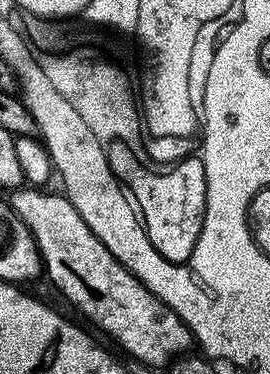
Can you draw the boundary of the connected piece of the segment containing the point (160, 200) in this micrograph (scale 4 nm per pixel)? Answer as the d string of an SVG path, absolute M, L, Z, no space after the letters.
M114 146L110 152L110 160L118 170L118 174L134 186L142 202L142 210L146 210L150 228L142 228L142 232L150 243L150 249L153 249L157 262L160 260L160 254L166 254L172 260L184 260L186 256L192 256L192 250L199 240L200 230L207 225L207 219L212 216L209 205L211 191L208 186L204 188L200 164L198 162L196 166L182 164L180 168L164 176L154 176L154 172L142 170L136 164L136 160L130 158L128 152L130 152L128 148L124 150L122 146Z

